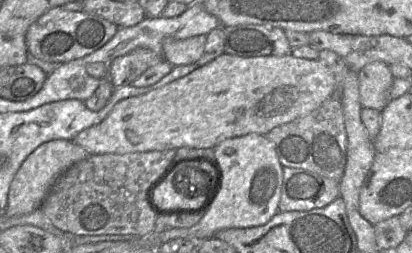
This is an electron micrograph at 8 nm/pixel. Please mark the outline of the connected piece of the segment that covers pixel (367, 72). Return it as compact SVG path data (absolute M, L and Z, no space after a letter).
M383 62L367 64L358 72L360 102L362 108L382 112L390 101L390 89L394 76Z

